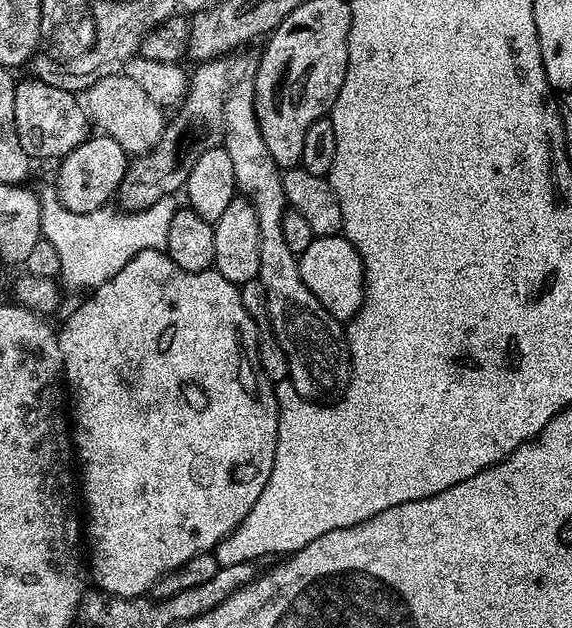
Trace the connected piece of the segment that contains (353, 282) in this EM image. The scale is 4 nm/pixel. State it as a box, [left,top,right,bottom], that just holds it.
[298,235,364,322]

